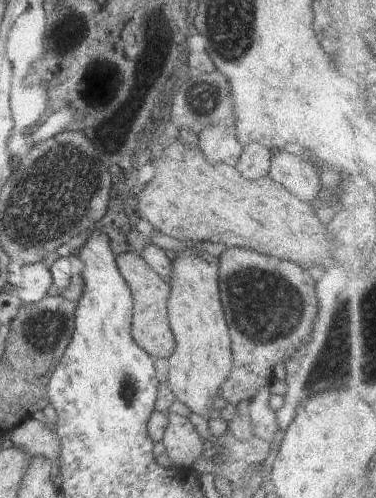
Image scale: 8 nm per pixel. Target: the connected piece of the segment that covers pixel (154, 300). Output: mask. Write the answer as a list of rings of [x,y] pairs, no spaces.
[[[131,251],[114,256],[119,273],[129,286],[133,297],[134,312],[132,317],[133,341],[144,349],[152,358],[168,359],[175,351],[175,338],[168,321],[169,284],[147,265],[147,262]]]

